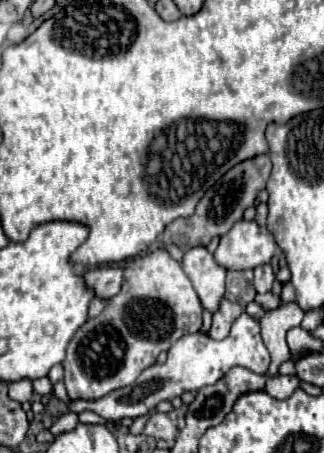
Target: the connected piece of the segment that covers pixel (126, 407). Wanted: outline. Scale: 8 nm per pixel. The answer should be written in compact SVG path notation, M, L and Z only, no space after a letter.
M242 312L234 320L232 330L224 340L220 340L220 342L210 340L202 332L186 334L168 350L168 360L164 364L152 364L138 376L138 380L134 384L114 390L114 392L106 394L102 400L72 402L70 410L74 410L74 412L92 410L110 422L120 422L122 418L138 418L138 416L148 414L162 400L172 400L172 398L180 396L182 392L198 392L200 388L204 388L208 384L216 384L234 366L244 366L252 372L262 374L262 372L266 372L268 364L270 364L270 352L264 346L262 336L260 336L260 320L252 318L248 312Z

